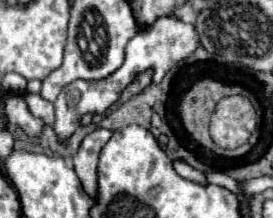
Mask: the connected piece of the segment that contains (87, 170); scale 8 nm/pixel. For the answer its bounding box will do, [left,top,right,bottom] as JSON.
[73,129,111,199]

